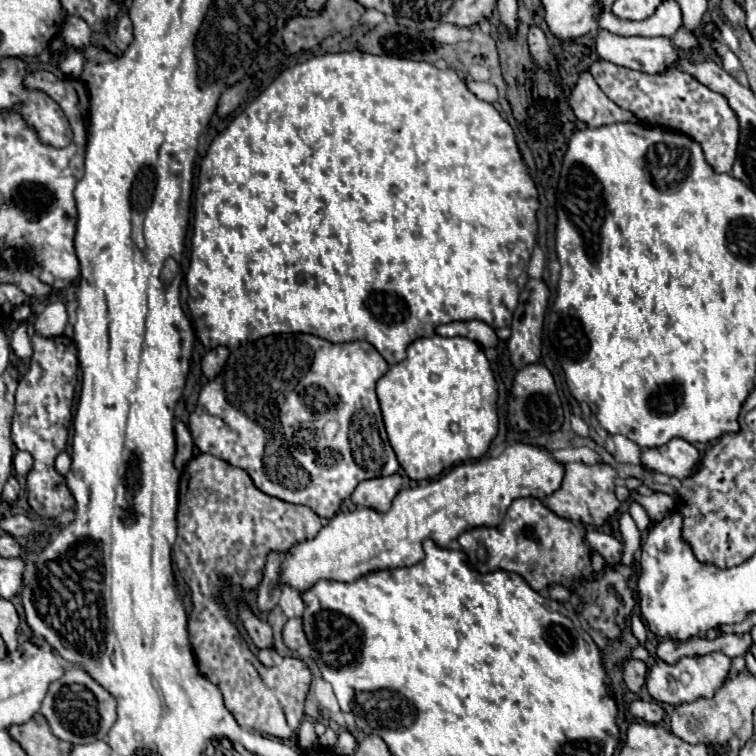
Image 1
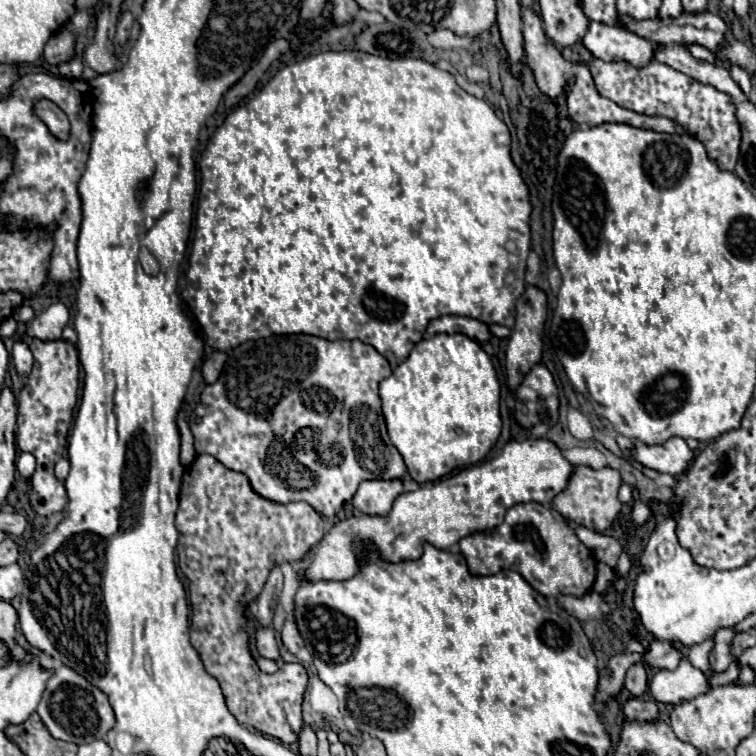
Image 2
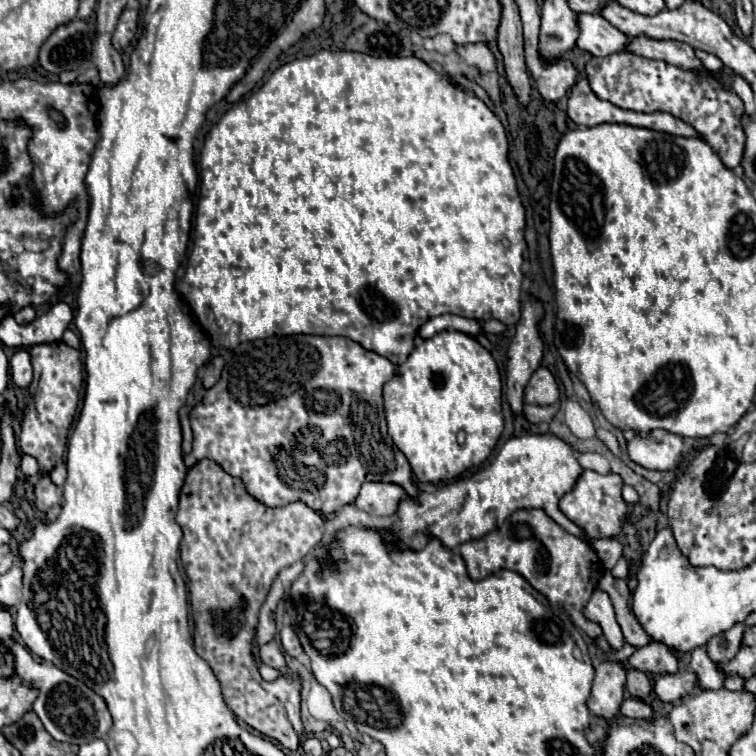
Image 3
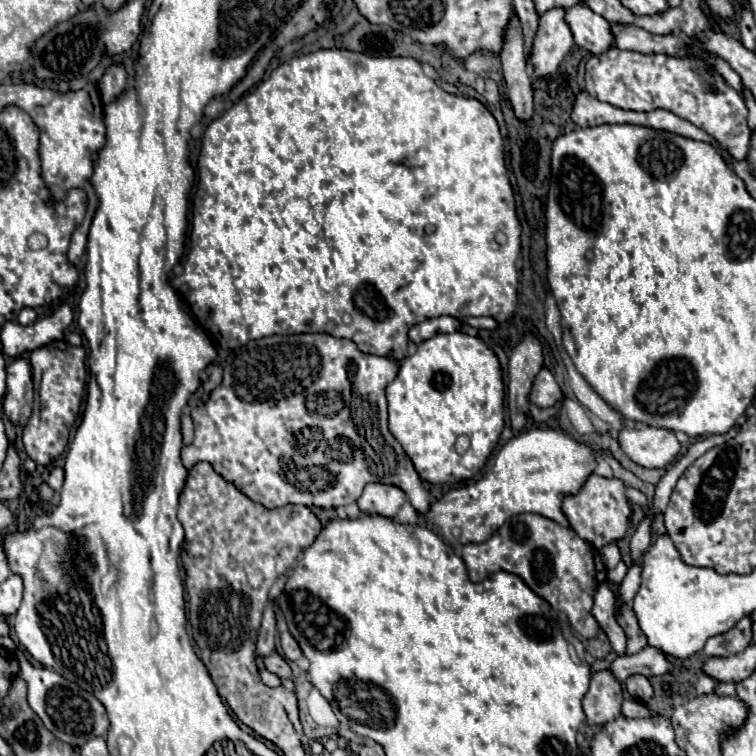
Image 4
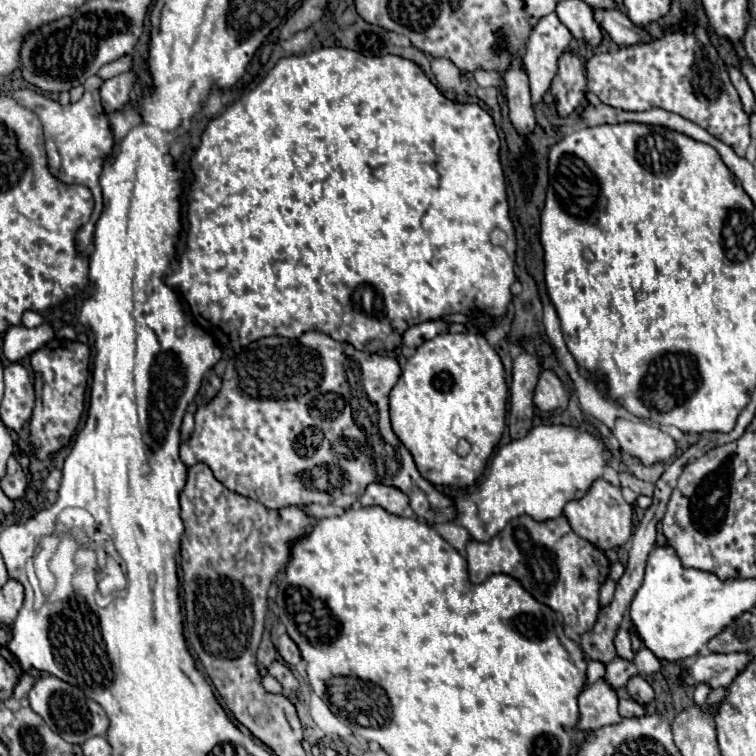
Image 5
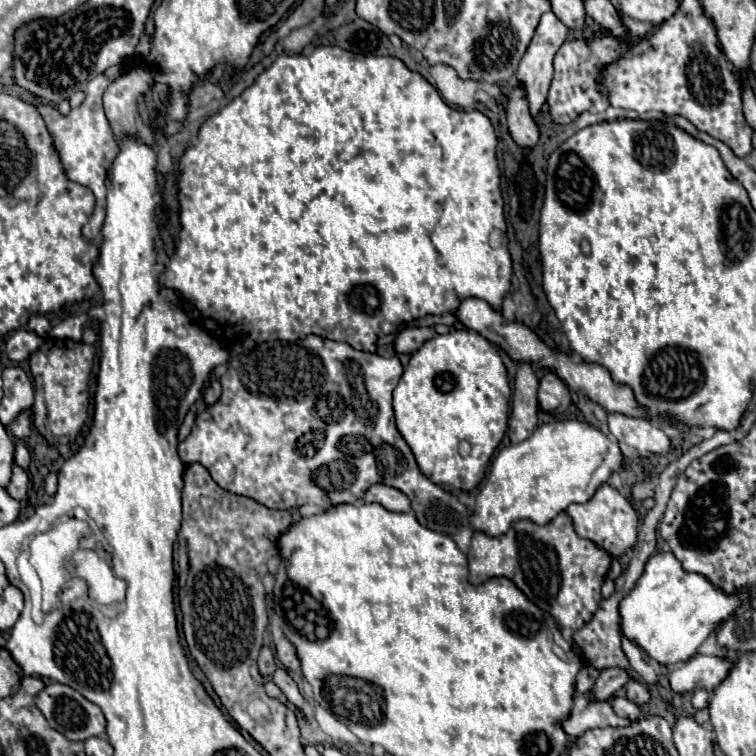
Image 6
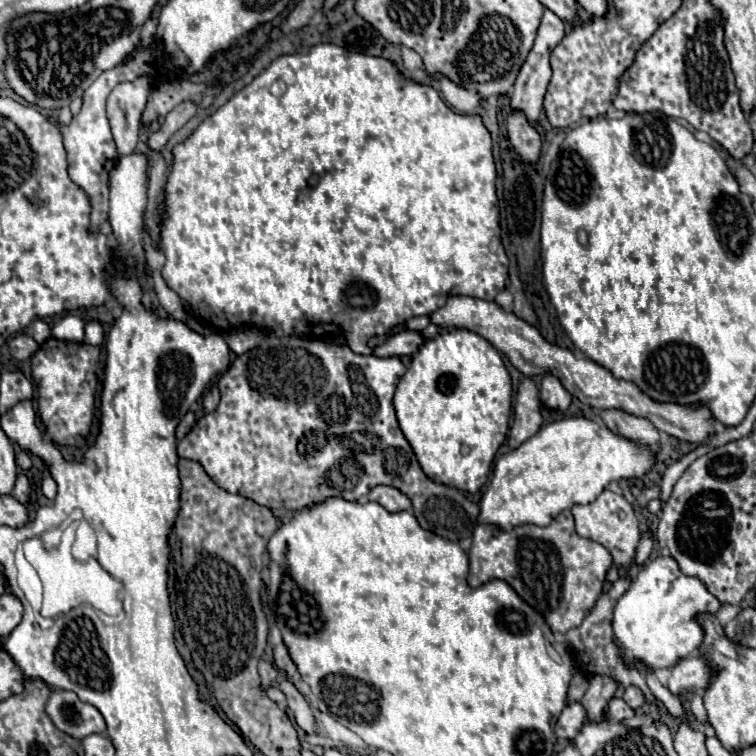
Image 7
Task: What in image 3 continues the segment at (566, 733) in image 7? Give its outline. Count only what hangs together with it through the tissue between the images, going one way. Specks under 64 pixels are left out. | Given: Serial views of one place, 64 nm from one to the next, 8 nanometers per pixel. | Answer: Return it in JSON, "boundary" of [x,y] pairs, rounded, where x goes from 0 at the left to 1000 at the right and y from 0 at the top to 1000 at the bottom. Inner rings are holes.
{"boundary":[[[796,873],[788,881],[788,897],[778,926],[780,942],[796,950],[810,950],[823,931],[825,902],[828,902],[825,876]]]}

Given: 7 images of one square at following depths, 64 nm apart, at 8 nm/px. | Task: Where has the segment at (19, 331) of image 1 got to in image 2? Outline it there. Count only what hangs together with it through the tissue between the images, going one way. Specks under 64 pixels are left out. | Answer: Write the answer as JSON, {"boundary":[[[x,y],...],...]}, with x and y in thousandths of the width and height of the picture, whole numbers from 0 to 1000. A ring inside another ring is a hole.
{"boundary":[[[21,450],[16,458],[16,476],[21,481],[24,495],[32,500],[42,489],[42,466],[32,450]]]}

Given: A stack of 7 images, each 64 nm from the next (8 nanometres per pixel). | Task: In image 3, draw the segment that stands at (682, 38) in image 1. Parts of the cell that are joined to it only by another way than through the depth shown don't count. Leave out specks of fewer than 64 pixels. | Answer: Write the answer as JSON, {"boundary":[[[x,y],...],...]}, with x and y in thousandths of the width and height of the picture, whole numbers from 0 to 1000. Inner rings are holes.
{"boundary":[[[921,66],[921,74],[929,79],[929,85],[931,85],[937,93],[942,93],[942,95],[955,95],[955,82],[952,82],[947,74],[942,74],[942,71],[931,69],[931,66]]]}

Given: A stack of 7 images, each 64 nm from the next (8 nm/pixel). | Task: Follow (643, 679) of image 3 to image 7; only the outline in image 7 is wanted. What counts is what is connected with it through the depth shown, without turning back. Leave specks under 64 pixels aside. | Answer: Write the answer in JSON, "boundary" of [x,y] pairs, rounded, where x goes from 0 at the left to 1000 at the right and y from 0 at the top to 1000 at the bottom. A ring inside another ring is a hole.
{"boundary":[[[828,910],[828,915],[825,915],[825,921],[823,921],[825,926],[828,926],[828,931],[831,934],[836,934],[839,939],[841,937],[847,937],[854,926],[852,926],[852,918],[847,915],[847,910]]]}

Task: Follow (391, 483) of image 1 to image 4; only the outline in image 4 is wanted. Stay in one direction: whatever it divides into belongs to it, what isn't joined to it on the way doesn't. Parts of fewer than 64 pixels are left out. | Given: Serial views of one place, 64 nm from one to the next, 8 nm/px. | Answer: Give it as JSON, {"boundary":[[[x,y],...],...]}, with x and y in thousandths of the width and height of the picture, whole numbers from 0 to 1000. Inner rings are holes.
{"boundary":[[[484,640],[479,656],[474,659],[474,669],[484,680],[500,680],[519,685],[529,675],[529,669],[537,664],[537,653],[513,640]]]}

